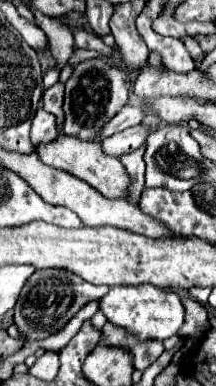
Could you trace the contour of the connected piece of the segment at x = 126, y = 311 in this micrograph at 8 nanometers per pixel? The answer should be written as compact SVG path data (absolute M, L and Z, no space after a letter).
M139 284L139 286L113 286L103 298L101 298L101 310L109 318L109 322L127 328L129 332L135 332L139 338L157 338L165 340L179 332L185 308L181 304L181 298L171 288L159 288L153 284Z

